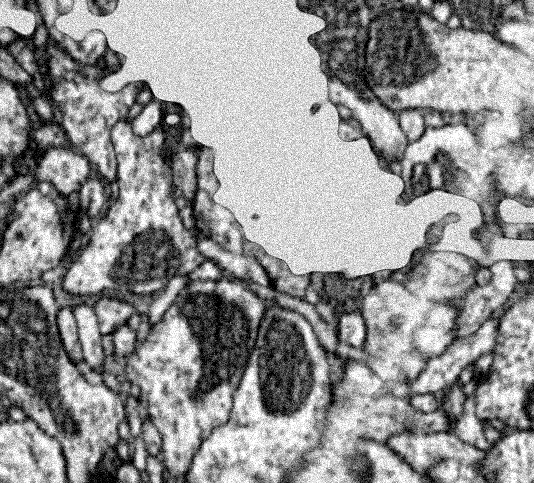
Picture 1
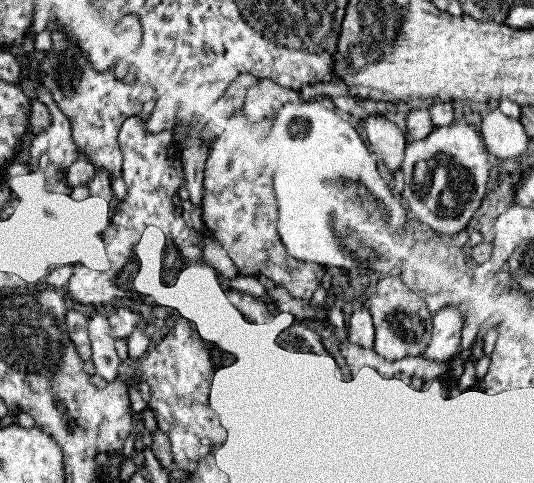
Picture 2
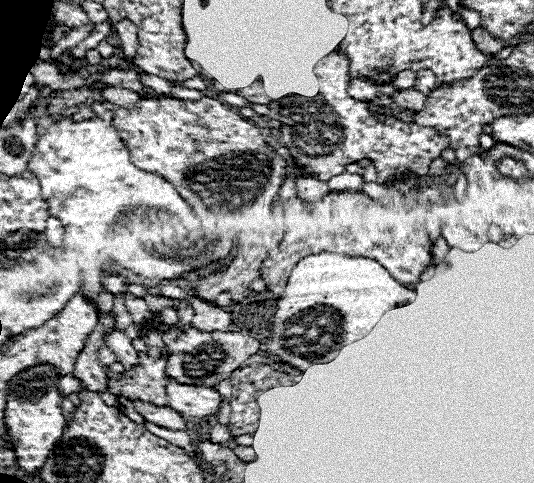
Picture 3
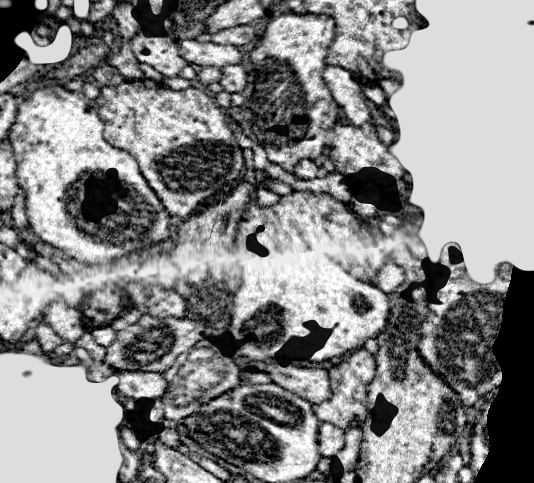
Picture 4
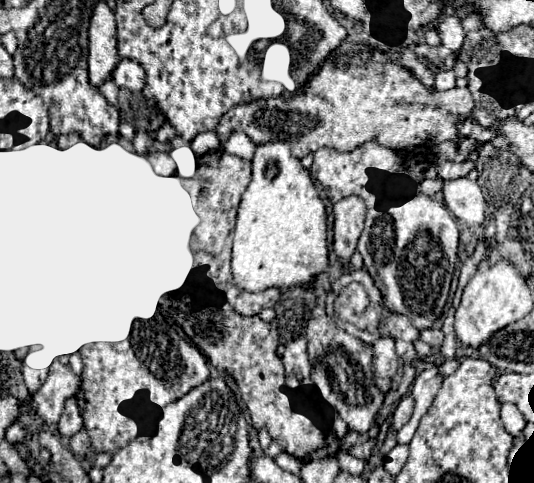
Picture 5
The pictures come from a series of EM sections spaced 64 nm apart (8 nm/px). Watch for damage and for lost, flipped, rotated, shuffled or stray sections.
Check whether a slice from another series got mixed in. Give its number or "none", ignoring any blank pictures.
none

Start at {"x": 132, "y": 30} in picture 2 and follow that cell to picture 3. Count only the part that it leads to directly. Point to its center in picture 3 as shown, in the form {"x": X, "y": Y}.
{"x": 509, "y": 167}

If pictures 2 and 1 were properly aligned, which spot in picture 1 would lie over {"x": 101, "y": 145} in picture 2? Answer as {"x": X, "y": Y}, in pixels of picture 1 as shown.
{"x": 97, "y": 141}

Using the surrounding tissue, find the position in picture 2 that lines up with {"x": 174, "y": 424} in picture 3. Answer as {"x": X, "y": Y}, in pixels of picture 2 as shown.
{"x": 479, "y": 338}

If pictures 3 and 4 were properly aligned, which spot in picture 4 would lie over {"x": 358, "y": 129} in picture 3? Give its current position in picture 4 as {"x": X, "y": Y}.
{"x": 325, "y": 125}

